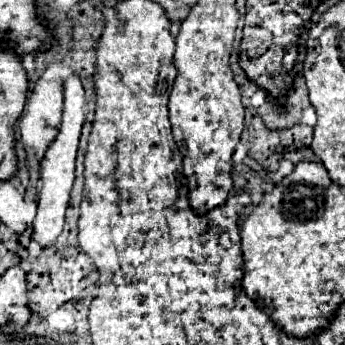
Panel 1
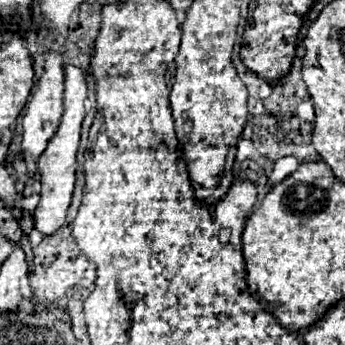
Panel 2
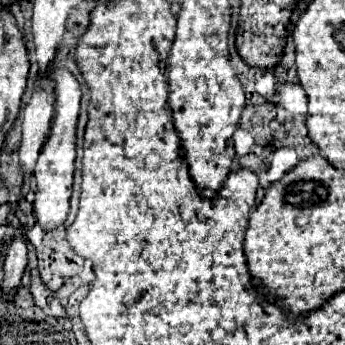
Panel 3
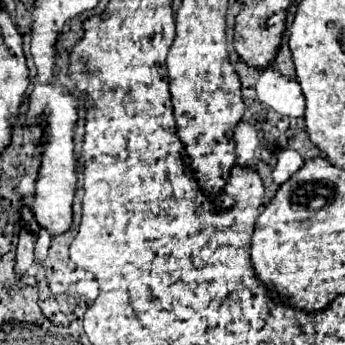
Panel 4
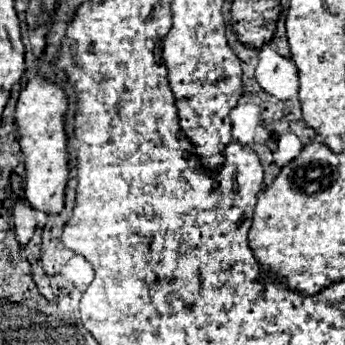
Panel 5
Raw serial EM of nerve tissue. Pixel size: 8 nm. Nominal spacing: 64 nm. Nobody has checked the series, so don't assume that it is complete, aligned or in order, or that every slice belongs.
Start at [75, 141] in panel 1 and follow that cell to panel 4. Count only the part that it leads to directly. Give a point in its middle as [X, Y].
[50, 106]

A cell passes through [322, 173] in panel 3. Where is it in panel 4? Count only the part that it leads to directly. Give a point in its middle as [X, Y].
[330, 233]

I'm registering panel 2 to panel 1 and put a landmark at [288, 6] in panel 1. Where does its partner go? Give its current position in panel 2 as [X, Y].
[293, 8]

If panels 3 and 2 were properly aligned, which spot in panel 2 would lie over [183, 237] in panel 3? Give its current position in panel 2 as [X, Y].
[184, 236]

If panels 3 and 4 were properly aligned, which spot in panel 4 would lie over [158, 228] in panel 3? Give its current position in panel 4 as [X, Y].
[163, 239]

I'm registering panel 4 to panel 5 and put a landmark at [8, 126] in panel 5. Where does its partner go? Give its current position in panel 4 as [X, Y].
[10, 140]

